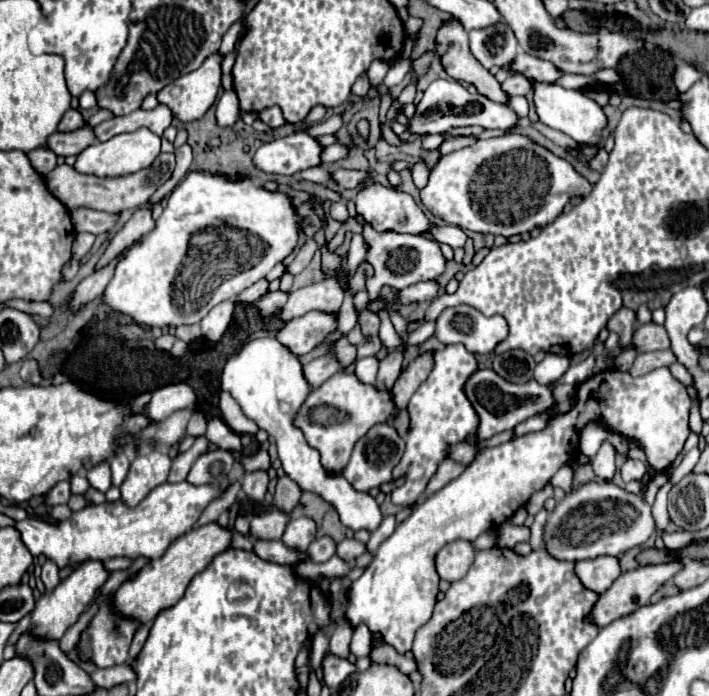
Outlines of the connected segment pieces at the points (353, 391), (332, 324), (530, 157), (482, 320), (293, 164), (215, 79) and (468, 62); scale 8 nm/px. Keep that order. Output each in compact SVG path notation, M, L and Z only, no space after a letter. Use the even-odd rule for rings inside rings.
M336 372L318 390L308 394L306 402L294 416L294 426L302 430L308 446L320 452L324 468L340 472L348 464L356 440L360 440L360 436L364 436L364 432L368 432L374 424L386 422L392 410L394 402L390 392L378 392L374 386L358 382L354 374Z
M312 310L284 324L278 330L276 340L282 346L286 346L294 356L304 356L318 342L328 338L332 332L336 332L336 326L338 326L336 318L338 318L336 314L324 314L324 312Z
M504 134L500 138L478 140L474 146L442 156L430 172L428 186L420 192L420 196L424 206L434 216L442 218L446 224L458 226L462 230L472 230L478 234L500 234L510 238L552 224L554 216L562 212L562 208L568 204L572 196L586 196L590 190L592 184L584 176L580 176L568 160L552 154L544 146L538 146L528 136Z
M460 304L446 308L436 318L434 336L442 344L462 342L472 354L488 354L500 340L504 340L504 336L508 336L508 324L502 316L486 318L476 308Z
M290 134L262 144L252 162L258 170L268 174L296 174L298 170L320 164L322 146L308 134Z
M210 54L200 68L176 78L172 84L164 86L156 98L160 104L168 106L172 116L180 122L200 120L206 110L216 102L222 78L222 54Z
M452 20L444 24L436 40L438 40L436 54L442 60L444 70L454 80L474 84L478 92L484 94L486 98L498 104L508 104L510 96L500 88L500 82L470 54L468 34L464 32L464 28L460 28L460 22Z

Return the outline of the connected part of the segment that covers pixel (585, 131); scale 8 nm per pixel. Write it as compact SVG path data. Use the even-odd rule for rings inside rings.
M536 82L532 84L534 84L534 102L536 102L540 122L568 134L580 144L600 144L602 134L608 126L608 118L600 104L596 104L592 98L588 98L578 90L566 90L556 84L536 84Z

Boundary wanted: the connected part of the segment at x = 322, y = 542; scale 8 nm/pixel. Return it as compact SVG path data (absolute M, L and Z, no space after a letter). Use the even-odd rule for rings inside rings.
M322 536L322 538L318 538L318 540L314 540L310 546L308 546L308 550L306 550L308 554L308 558L312 560L312 562L326 562L326 560L330 560L332 556L334 556L334 552L336 552L336 544L334 544L334 540L330 538L330 536Z

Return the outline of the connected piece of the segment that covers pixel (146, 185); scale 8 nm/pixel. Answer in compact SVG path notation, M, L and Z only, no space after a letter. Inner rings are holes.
M160 154L148 168L142 168L134 174L116 176L116 178L98 178L98 176L86 176L76 172L68 164L56 166L52 172L44 176L46 188L72 212L76 208L90 208L90 210L104 210L104 212L122 212L122 210L136 210L142 204L148 202L148 198L156 192L160 184L168 180L172 174L176 160L174 154Z

